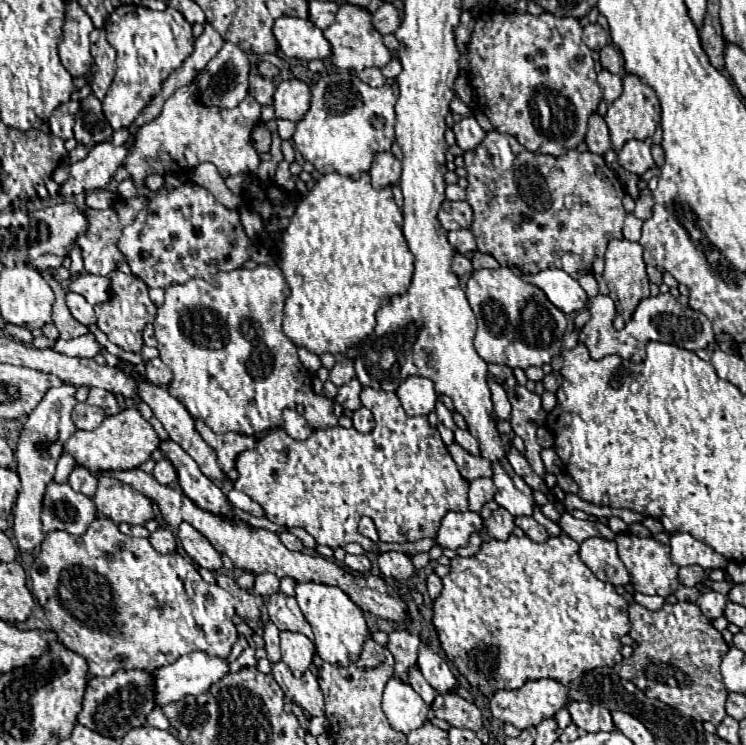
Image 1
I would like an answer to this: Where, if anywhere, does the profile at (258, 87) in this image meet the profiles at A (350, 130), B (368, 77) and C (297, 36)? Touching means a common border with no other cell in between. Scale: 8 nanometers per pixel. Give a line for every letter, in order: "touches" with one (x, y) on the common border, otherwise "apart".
A: apart
B: apart
C: apart

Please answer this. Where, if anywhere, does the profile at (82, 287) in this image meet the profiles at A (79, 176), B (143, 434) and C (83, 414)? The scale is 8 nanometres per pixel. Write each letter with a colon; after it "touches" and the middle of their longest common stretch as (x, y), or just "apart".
A: apart
B: apart
C: apart

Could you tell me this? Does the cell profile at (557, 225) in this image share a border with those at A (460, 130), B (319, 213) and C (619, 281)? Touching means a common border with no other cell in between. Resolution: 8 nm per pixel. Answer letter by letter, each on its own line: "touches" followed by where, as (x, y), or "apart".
A: touches (478, 144)
B: apart
C: touches (608, 242)

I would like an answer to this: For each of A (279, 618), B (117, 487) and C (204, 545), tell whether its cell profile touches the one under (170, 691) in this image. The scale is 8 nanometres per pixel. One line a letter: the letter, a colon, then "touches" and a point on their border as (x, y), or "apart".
A: apart
B: apart
C: apart

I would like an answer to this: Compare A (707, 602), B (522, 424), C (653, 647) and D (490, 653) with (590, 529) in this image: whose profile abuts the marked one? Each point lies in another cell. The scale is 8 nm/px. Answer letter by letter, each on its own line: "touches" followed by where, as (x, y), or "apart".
A: apart
B: apart
C: apart
D: touches (571, 538)

